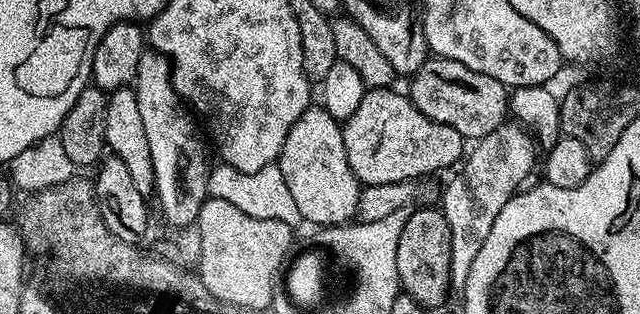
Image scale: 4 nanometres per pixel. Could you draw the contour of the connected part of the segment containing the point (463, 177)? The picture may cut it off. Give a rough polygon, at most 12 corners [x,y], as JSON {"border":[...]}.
{"border":[[503,122],[444,189],[452,288],[536,170],[532,132]]}

